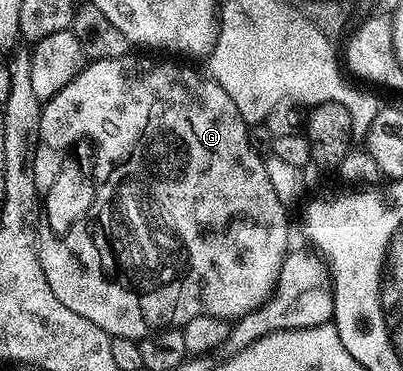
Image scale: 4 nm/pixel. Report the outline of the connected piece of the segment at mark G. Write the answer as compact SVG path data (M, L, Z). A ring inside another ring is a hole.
M127 54L120 58L112 58L111 60L92 60L83 67L81 72L76 74L76 78L72 82L68 82L68 86L64 86L64 90L60 90L60 94L56 94L52 99L45 101L42 106L42 143L38 145L36 150L36 162L34 163L34 177L36 178L36 186L39 193L45 194L49 187L52 186L54 177L58 173L64 161L67 159L66 151L73 146L77 140L82 140L87 136L94 143L94 176L93 180L93 196L91 205L84 213L83 217L70 230L62 235L42 234L38 237L38 257L42 259L42 269L48 278L48 286L52 286L52 294L56 294L56 298L60 298L60 302L64 302L64 306L68 306L68 310L76 310L76 314L80 314L80 318L88 318L88 322L96 322L96 326L100 326L107 334L113 337L122 337L139 341L143 336L150 336L152 333L165 330L168 328L181 329L182 325L192 322L192 318L200 318L201 316L211 316L212 318L220 318L221 320L235 321L240 319L244 314L248 314L252 310L256 310L262 305L266 299L274 293L274 287L278 281L278 275L282 269L282 258L288 251L290 236L286 233L286 212L287 205L283 204L280 198L276 198L276 190L272 190L272 182L268 182L268 174L266 173L266 160L263 159L256 149L250 145L250 131L242 115L236 110L236 102L232 102L232 98L228 98L228 94L224 94L224 90L209 75L201 76L198 72L193 72L190 68L181 68L181 63L170 62L174 64L153 64L150 60L141 60L135 54Z

